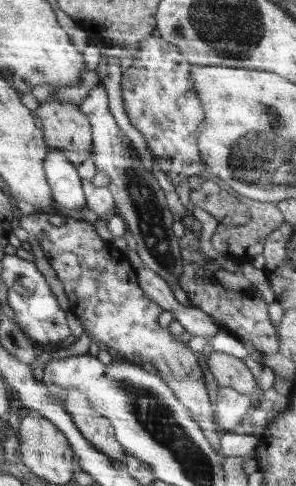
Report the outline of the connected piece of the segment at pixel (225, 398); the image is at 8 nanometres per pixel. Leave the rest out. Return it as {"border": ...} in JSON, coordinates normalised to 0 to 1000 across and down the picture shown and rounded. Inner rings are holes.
{"border":[[[743,796],[726,835],[740,877],[750,877],[753,885],[787,885],[807,877],[848,835],[845,813],[814,811],[774,796]]]}

